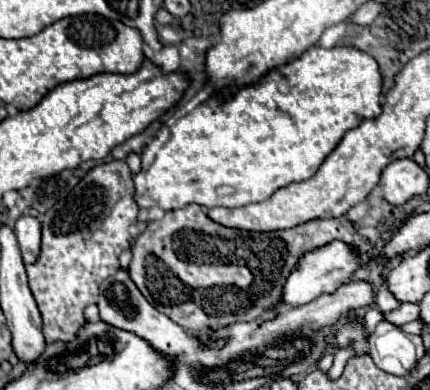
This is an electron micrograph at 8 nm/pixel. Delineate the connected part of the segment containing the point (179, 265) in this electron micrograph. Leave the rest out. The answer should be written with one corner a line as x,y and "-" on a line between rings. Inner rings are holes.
192,203
146,225
132,245
132,271
128,267
128,273
140,293
174,323
196,333
206,327
218,329
236,321
258,319
274,309
286,277
306,251
334,239
356,245
348,227
350,221
340,217
314,219
282,231
248,233
214,223
200,205

